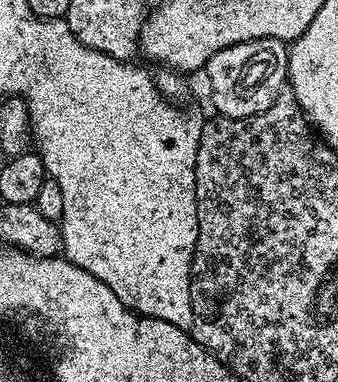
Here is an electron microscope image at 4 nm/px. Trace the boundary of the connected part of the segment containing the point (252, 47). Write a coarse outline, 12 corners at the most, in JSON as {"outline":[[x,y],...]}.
{"outline":[[280,39],[231,45],[203,68],[220,114],[258,115],[289,74]]}

